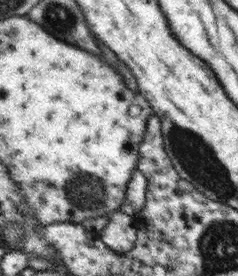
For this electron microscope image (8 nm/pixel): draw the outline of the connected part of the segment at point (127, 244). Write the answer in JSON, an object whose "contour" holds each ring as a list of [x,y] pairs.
{"contour":[[[120,209],[111,215],[111,221],[104,228],[100,237],[117,252],[127,254],[134,246],[137,240],[137,228],[135,217],[129,216]]]}

